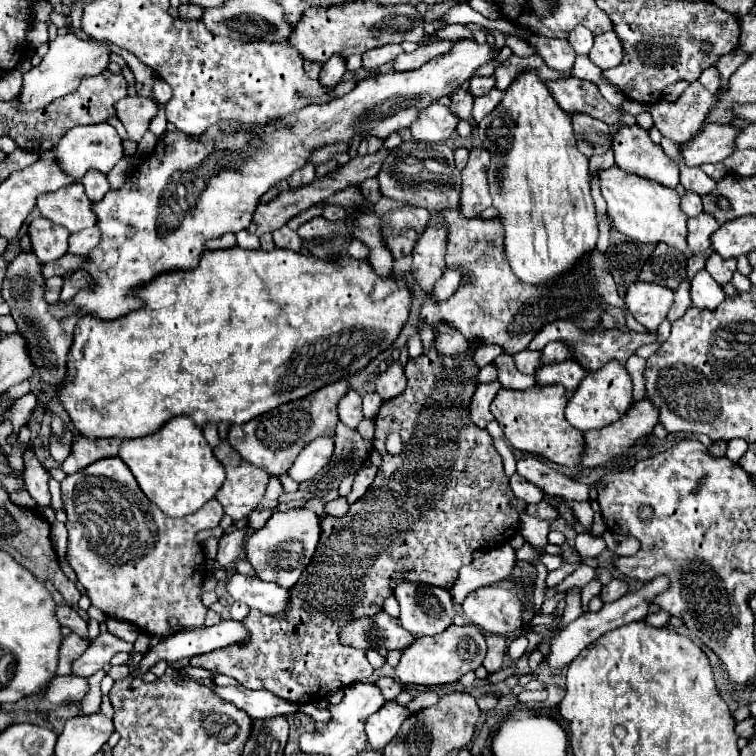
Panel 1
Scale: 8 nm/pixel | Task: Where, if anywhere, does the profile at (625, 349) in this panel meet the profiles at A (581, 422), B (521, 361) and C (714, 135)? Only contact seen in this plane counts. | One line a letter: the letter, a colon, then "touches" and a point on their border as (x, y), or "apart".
A: touches (606, 364)
B: touches (534, 350)
C: apart

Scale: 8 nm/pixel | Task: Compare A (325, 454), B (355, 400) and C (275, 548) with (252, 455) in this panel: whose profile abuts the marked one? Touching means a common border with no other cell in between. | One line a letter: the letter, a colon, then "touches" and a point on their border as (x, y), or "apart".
A: touches (308, 445)
B: touches (337, 405)
C: apart

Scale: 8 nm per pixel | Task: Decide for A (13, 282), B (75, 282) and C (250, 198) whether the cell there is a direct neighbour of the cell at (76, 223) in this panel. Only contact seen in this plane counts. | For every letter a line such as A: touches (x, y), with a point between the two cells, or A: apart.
A: apart
B: apart
C: touches (94, 214)

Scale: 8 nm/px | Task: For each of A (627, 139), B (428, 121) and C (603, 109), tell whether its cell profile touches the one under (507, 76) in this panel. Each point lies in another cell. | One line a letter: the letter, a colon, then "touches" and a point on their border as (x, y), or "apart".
A: apart
B: apart
C: touches (558, 78)

